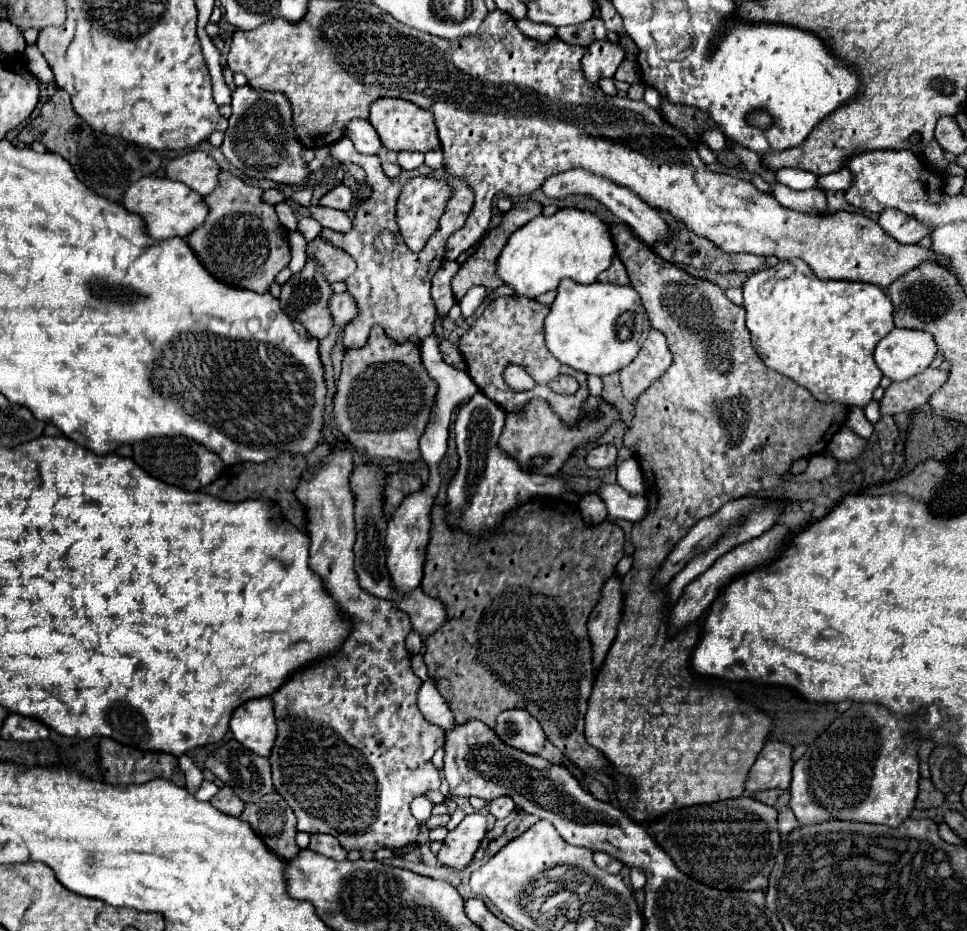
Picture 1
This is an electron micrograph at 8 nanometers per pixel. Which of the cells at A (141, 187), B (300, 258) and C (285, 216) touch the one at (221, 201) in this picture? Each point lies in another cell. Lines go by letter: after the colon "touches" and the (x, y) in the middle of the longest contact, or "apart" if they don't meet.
A: touches (205, 217)
B: touches (289, 249)
C: touches (279, 220)

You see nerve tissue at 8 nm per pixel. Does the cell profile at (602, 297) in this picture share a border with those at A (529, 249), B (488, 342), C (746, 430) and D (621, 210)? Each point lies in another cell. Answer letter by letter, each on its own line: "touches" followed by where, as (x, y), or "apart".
A: touches (575, 281)
B: touches (551, 352)
C: touches (642, 304)
D: apart

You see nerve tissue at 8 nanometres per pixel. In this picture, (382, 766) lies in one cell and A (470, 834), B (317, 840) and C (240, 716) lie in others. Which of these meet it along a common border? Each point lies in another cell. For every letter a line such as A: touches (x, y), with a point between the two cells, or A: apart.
A: apart
B: touches (333, 837)
C: touches (276, 725)

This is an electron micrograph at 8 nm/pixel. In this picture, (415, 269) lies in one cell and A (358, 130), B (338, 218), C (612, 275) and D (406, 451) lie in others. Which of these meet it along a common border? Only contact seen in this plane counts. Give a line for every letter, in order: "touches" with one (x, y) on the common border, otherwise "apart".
A: touches (357, 149)
B: touches (339, 231)
C: apart
D: touches (369, 336)

